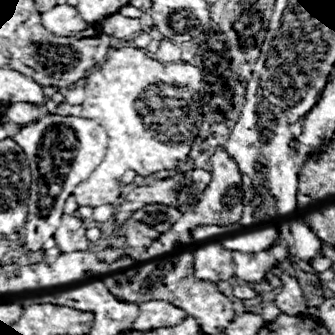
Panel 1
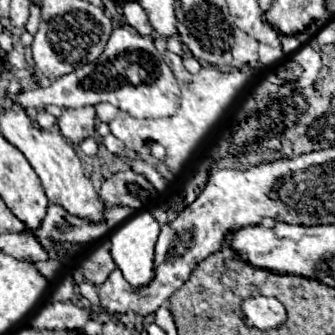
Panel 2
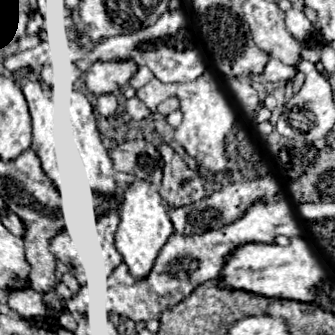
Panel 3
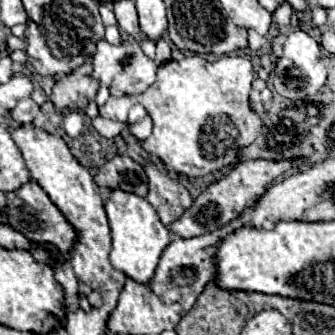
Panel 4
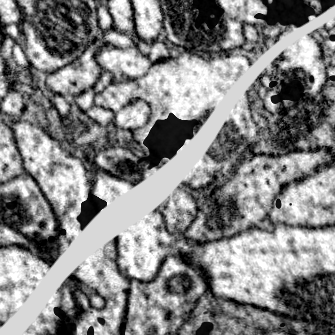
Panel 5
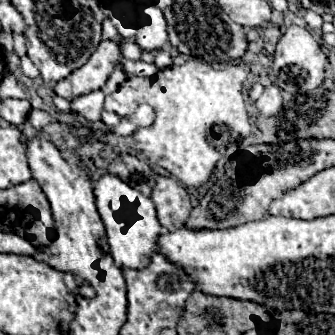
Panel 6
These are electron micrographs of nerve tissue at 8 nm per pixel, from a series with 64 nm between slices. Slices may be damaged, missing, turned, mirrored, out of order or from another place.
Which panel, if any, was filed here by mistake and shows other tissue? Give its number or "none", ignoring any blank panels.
none

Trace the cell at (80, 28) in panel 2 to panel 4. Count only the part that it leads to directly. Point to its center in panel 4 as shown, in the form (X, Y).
(64, 26)

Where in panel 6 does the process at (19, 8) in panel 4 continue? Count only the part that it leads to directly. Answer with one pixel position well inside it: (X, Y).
(11, 20)

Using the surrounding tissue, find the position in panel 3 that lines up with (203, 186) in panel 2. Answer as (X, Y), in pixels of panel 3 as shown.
(232, 213)

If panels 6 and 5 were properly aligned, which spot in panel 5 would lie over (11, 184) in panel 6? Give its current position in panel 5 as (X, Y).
(5, 177)

